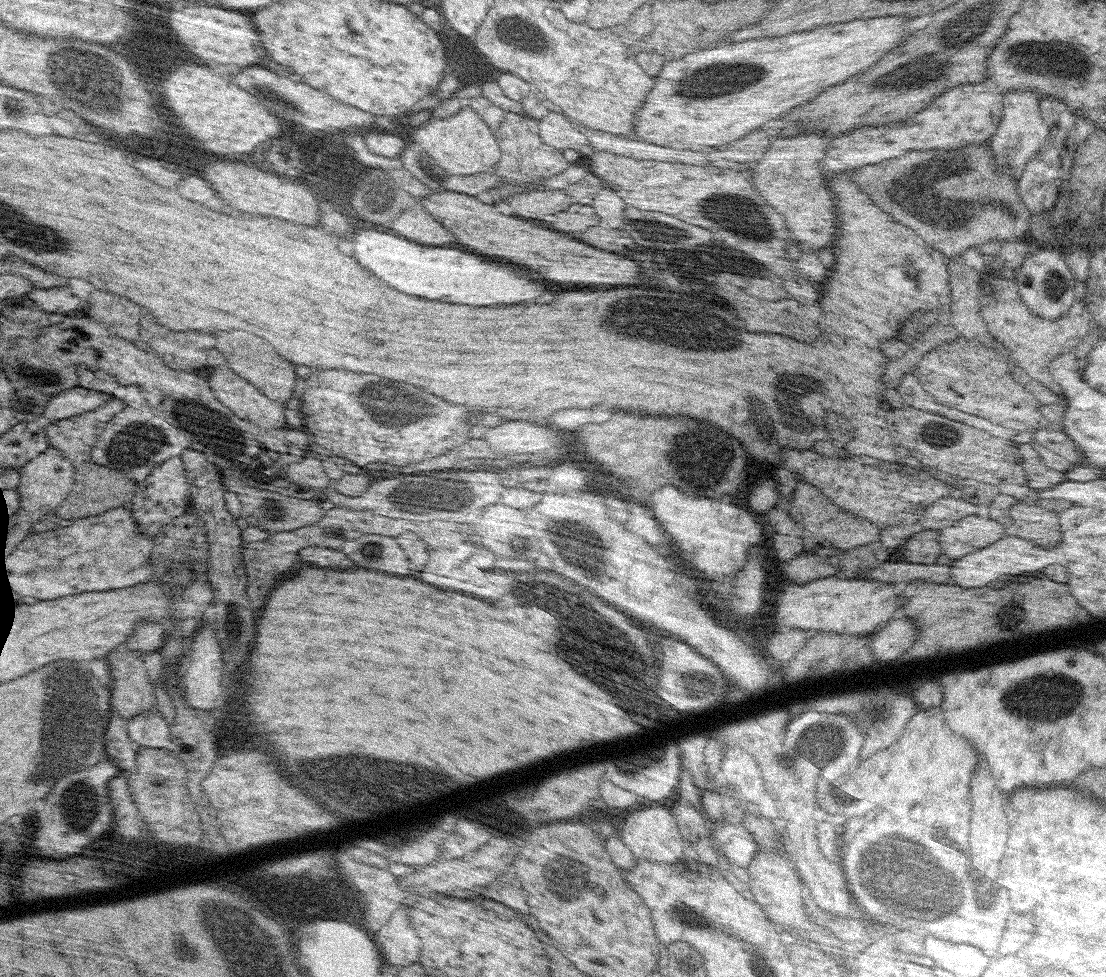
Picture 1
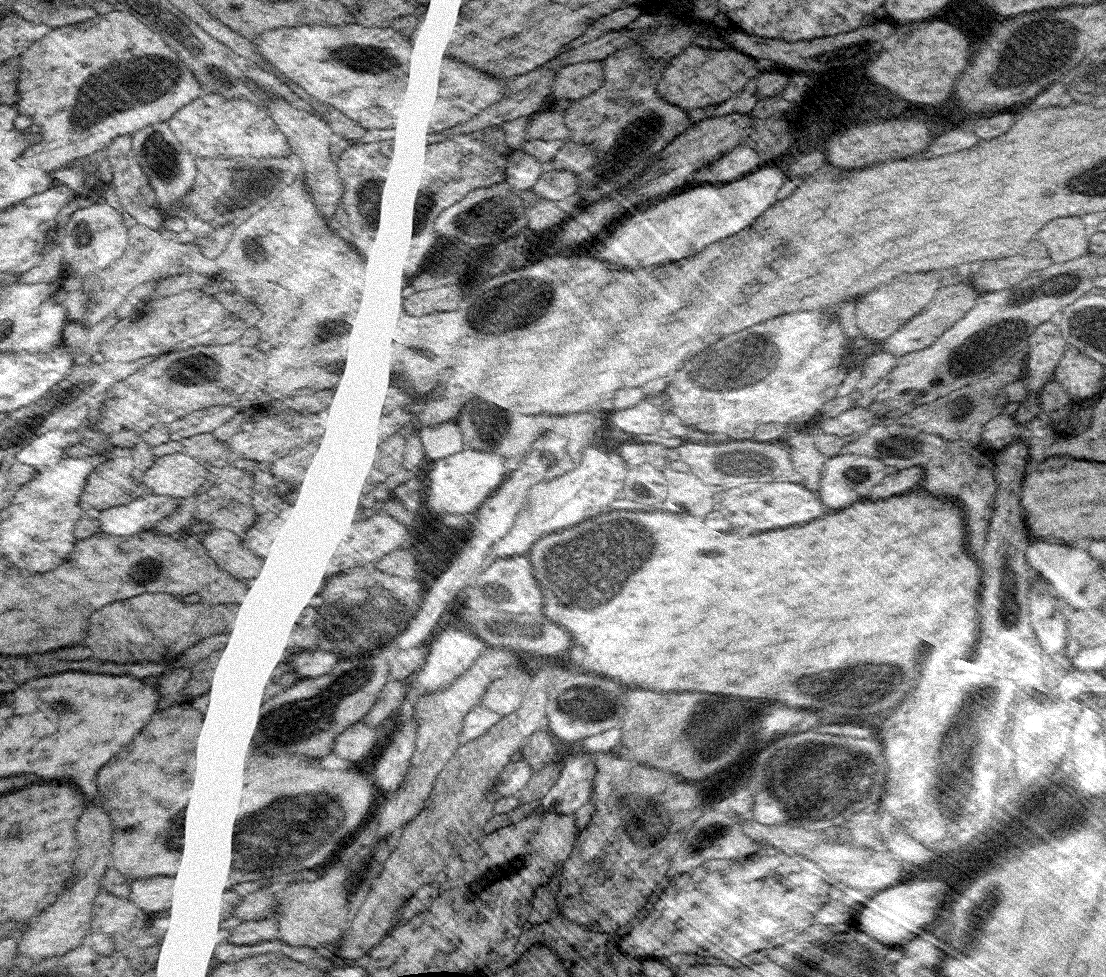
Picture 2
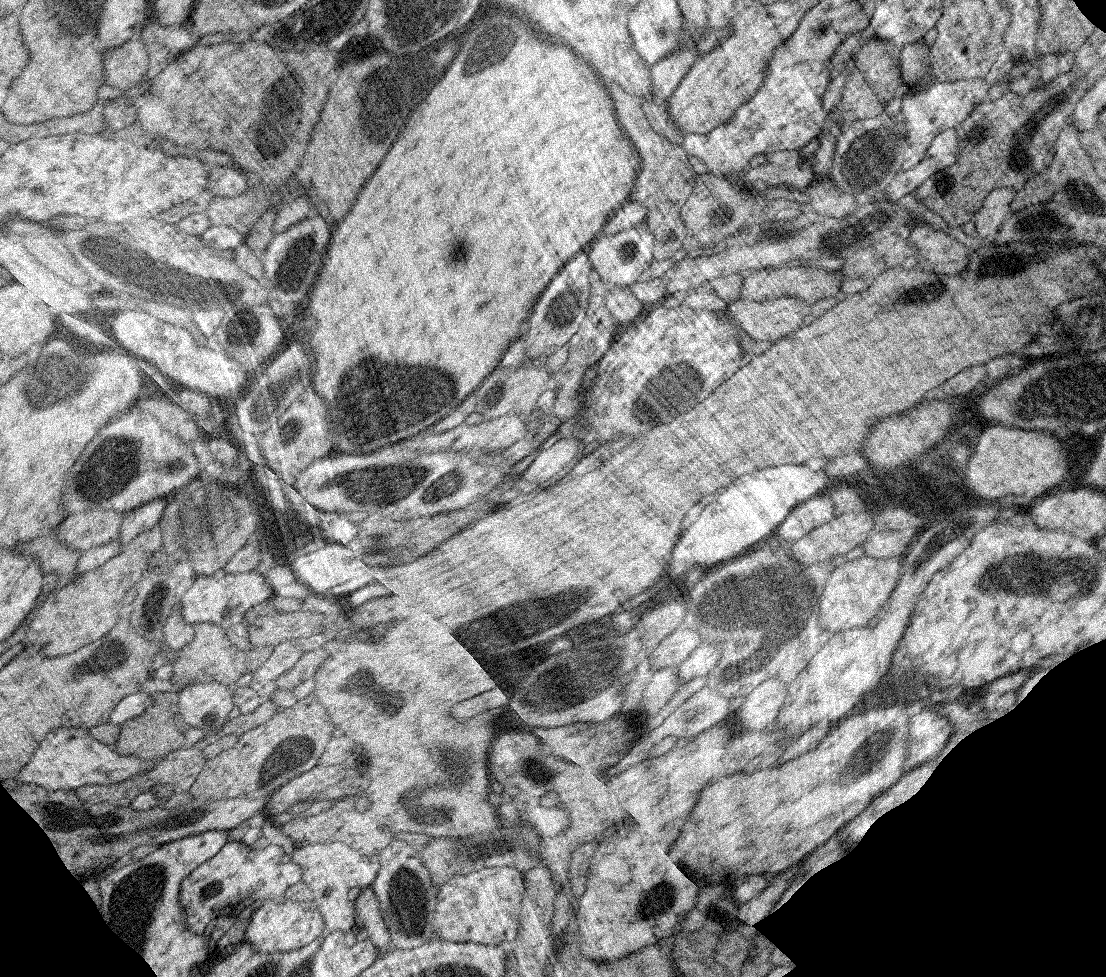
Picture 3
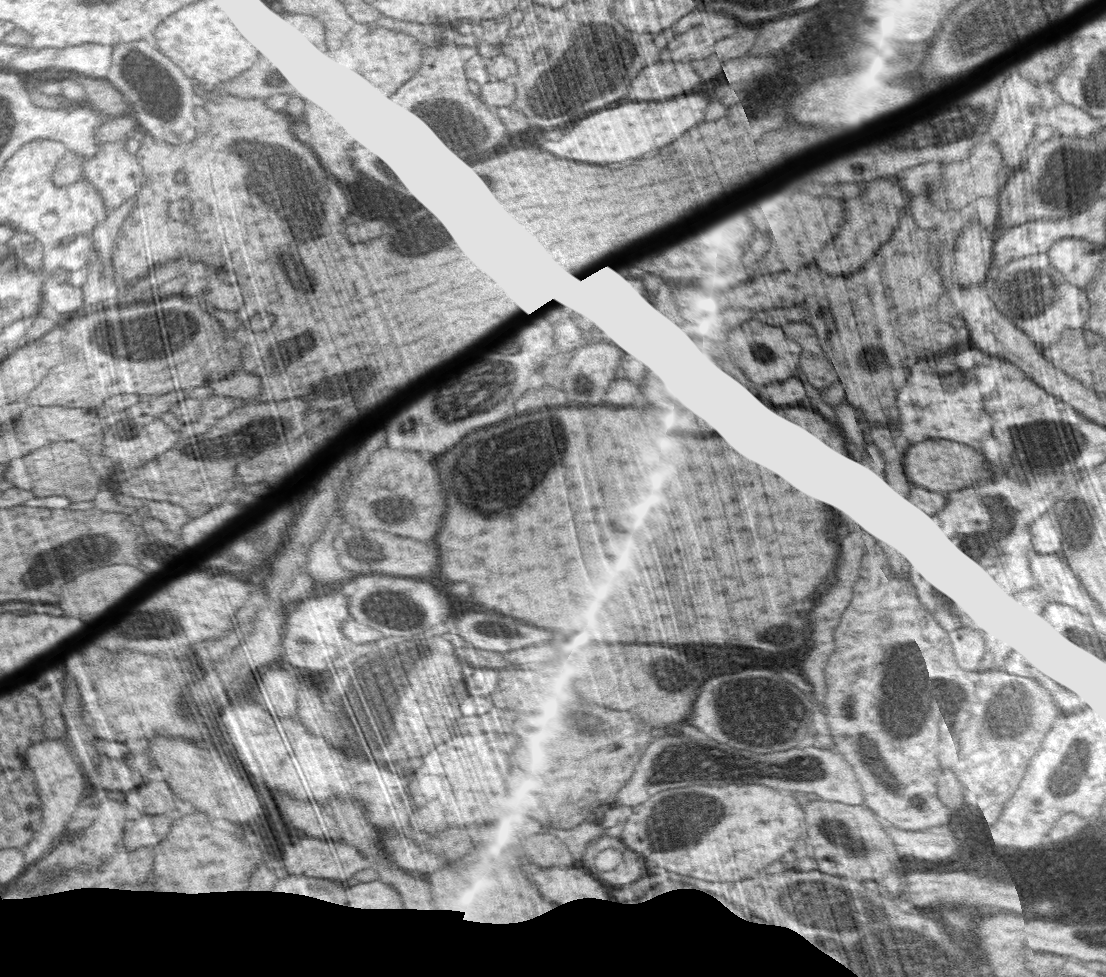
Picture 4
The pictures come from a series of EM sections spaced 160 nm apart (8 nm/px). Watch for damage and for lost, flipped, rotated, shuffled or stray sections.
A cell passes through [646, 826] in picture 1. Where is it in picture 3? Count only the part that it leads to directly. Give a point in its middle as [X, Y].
[228, 181]

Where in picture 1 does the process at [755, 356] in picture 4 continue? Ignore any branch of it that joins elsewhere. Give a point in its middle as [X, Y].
[383, 555]

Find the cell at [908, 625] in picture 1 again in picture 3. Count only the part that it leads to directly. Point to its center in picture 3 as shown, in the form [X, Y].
[177, 633]

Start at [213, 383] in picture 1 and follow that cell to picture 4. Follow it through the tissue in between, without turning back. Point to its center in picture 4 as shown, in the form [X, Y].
[867, 222]

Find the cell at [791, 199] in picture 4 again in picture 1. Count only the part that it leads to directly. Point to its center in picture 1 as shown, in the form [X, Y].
[256, 361]

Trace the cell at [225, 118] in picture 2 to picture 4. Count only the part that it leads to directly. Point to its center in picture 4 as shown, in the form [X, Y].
[204, 43]

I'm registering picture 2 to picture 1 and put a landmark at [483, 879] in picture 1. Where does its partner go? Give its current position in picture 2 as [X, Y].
[735, 840]

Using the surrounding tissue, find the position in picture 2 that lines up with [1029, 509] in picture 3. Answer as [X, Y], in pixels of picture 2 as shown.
[884, 21]

